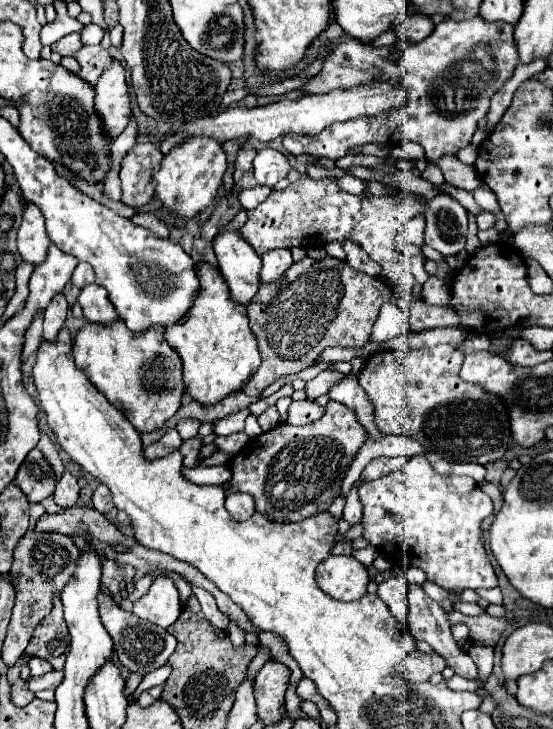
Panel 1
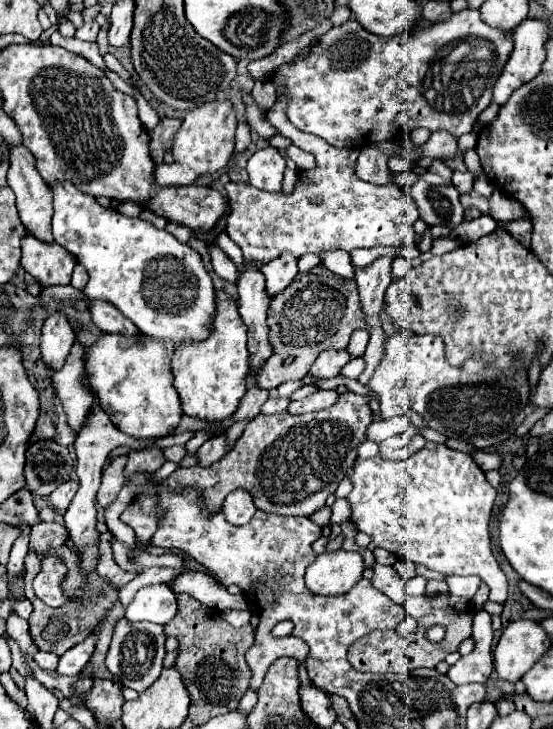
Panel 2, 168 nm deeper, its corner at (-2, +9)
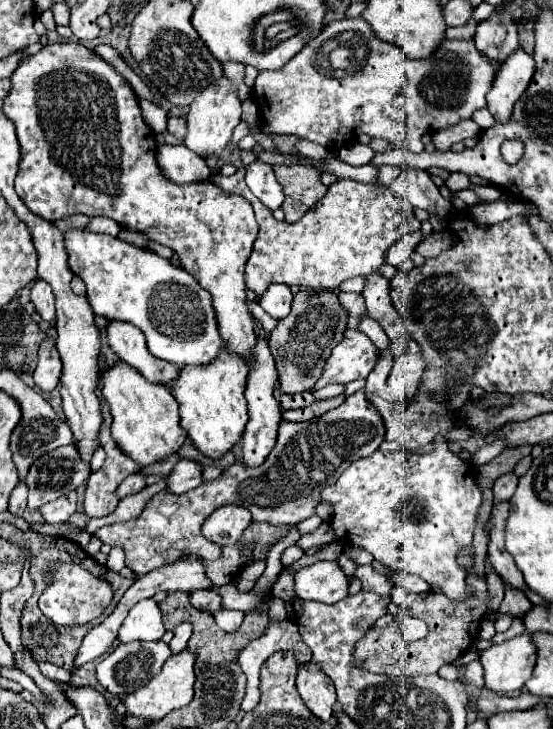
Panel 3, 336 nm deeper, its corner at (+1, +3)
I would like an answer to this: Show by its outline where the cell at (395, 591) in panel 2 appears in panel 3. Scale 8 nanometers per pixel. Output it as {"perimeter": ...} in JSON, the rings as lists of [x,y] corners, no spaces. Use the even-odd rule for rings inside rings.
{"perimeter":[[[360,565],[356,571],[354,571],[354,577],[360,579],[362,583],[362,591],[372,591],[372,593],[378,593],[382,597],[390,597],[390,591],[392,591],[392,581],[380,573],[376,573],[370,565]]]}

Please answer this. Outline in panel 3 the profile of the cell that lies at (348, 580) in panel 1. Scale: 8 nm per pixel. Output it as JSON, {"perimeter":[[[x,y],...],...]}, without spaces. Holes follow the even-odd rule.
{"perimeter":[[[316,561],[294,573],[294,593],[300,601],[336,603],[348,595],[348,579],[336,561]]]}

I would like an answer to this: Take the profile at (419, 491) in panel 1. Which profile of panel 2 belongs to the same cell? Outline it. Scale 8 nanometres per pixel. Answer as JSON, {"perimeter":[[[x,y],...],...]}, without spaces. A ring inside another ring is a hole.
{"perimeter":[[[427,443],[405,461],[387,461],[379,455],[373,459],[357,459],[351,481],[353,491],[347,499],[353,509],[353,523],[359,531],[367,533],[377,547],[387,549],[398,559],[421,563],[443,575],[477,575],[489,585],[491,601],[503,603],[507,599],[507,577],[491,553],[487,529],[497,493],[467,453],[453,451],[443,443]]]}

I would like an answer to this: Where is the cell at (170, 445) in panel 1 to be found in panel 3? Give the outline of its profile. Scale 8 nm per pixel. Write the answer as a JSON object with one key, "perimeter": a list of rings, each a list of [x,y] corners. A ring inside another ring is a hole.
{"perimeter":[[[130,475],[130,477],[126,477],[120,485],[118,485],[118,497],[120,499],[124,499],[124,497],[128,497],[128,495],[134,495],[134,493],[138,493],[138,491],[142,491],[146,487],[146,477],[144,475]]]}

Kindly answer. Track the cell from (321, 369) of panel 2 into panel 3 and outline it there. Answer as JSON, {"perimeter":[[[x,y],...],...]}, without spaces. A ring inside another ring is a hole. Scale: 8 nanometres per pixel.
{"perimeter":[[[346,329],[344,339],[334,347],[332,355],[328,357],[326,369],[314,390],[332,383],[347,384],[356,379],[366,379],[376,361],[376,345],[360,329]]]}

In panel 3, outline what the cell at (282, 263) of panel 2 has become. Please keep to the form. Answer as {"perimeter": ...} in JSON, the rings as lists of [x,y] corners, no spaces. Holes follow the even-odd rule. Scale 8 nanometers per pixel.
{"perimeter":[[[270,285],[270,289],[260,299],[262,309],[276,321],[288,317],[290,303],[292,303],[292,293],[290,289],[286,289],[286,285]]]}

